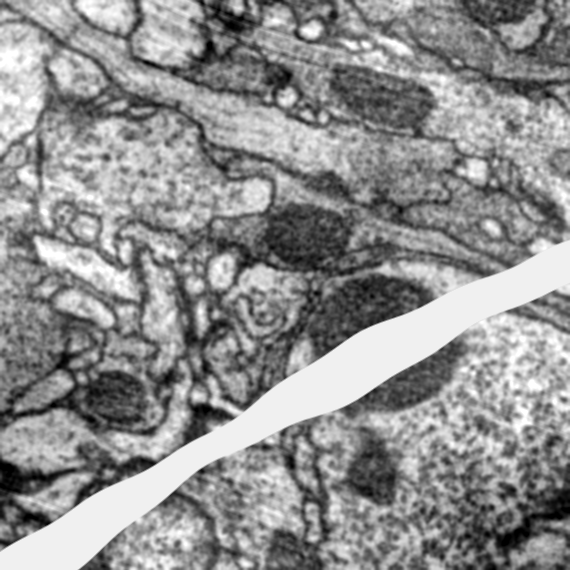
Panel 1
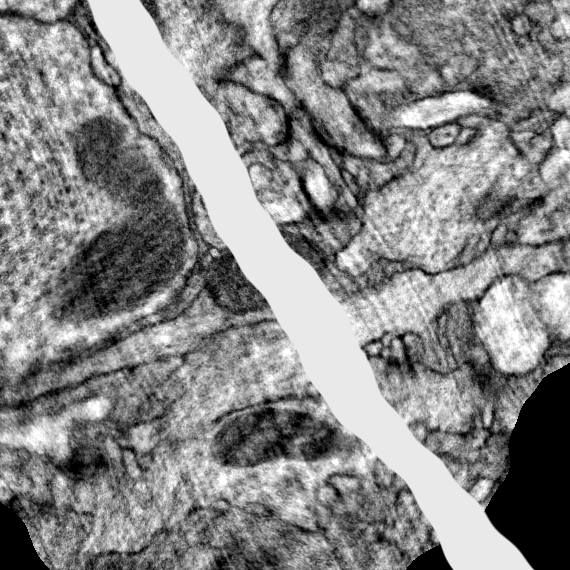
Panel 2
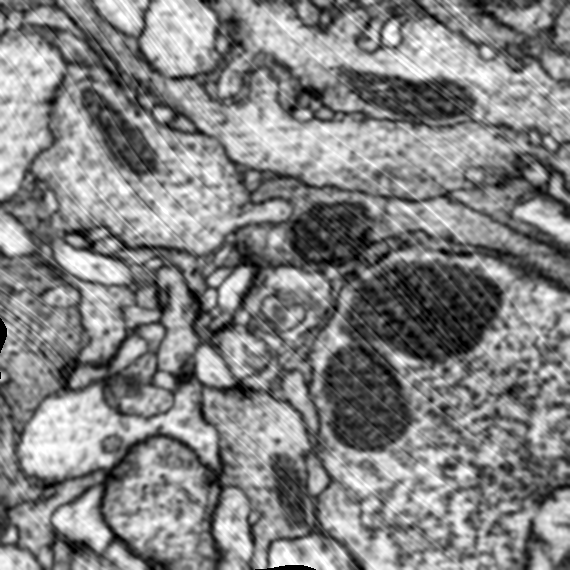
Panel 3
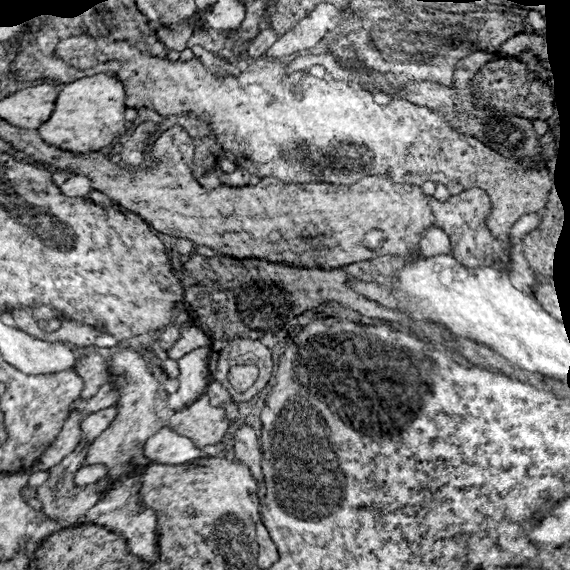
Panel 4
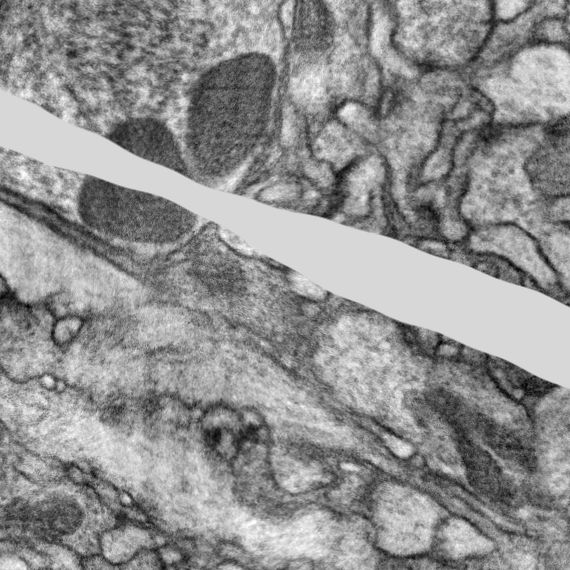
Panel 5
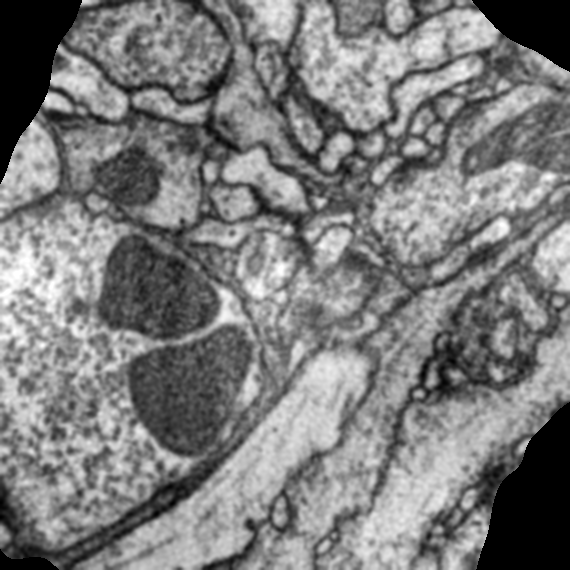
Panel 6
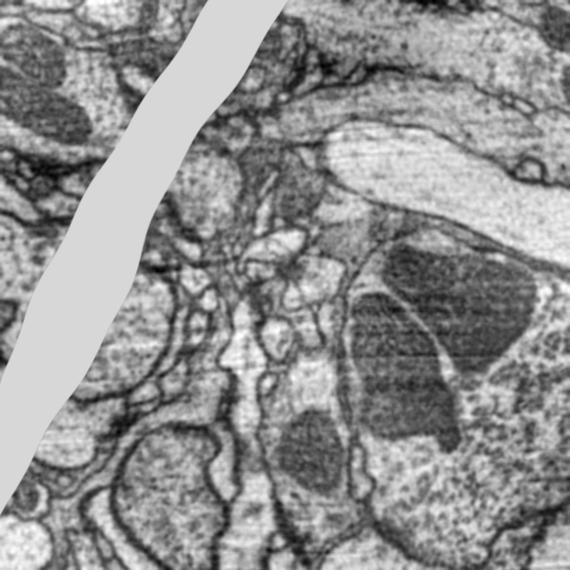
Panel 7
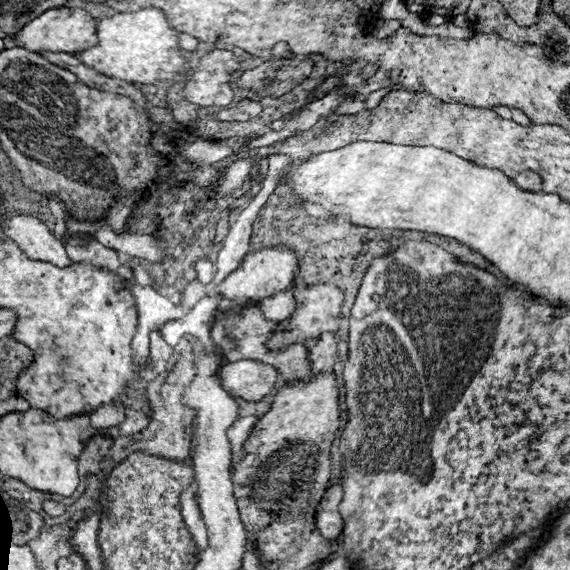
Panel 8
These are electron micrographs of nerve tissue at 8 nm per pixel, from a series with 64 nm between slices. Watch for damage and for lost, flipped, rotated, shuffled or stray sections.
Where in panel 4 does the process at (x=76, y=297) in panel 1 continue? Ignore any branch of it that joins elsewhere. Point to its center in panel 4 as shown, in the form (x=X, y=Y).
(x=106, y=398)

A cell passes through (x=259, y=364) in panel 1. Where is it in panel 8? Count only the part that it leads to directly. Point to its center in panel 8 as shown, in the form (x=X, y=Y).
(x=248, y=379)

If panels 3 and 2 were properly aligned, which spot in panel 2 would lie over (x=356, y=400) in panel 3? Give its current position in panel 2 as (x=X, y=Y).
(x=125, y=165)

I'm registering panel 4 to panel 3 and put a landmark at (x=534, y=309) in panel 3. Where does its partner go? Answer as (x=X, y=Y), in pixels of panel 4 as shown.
(x=467, y=386)

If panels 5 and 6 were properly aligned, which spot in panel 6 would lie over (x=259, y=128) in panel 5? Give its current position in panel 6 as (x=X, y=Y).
(x=178, y=261)

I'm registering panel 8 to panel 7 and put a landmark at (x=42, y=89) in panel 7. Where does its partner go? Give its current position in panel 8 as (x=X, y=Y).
(x=62, y=132)

